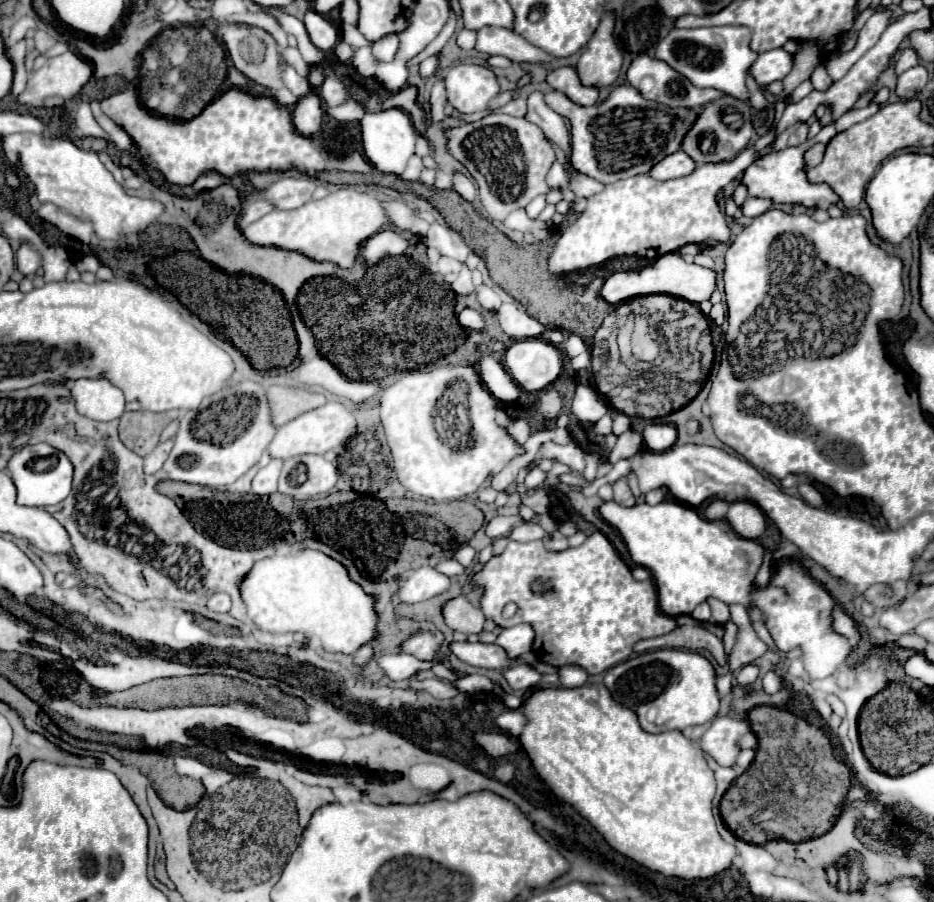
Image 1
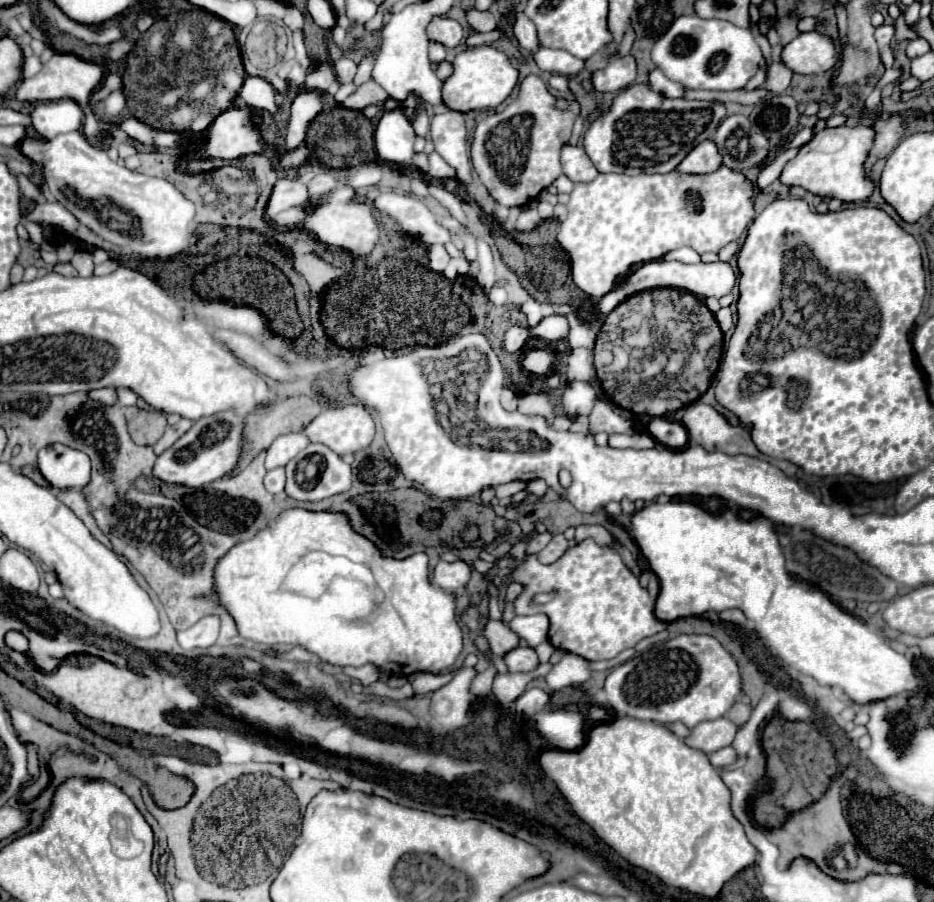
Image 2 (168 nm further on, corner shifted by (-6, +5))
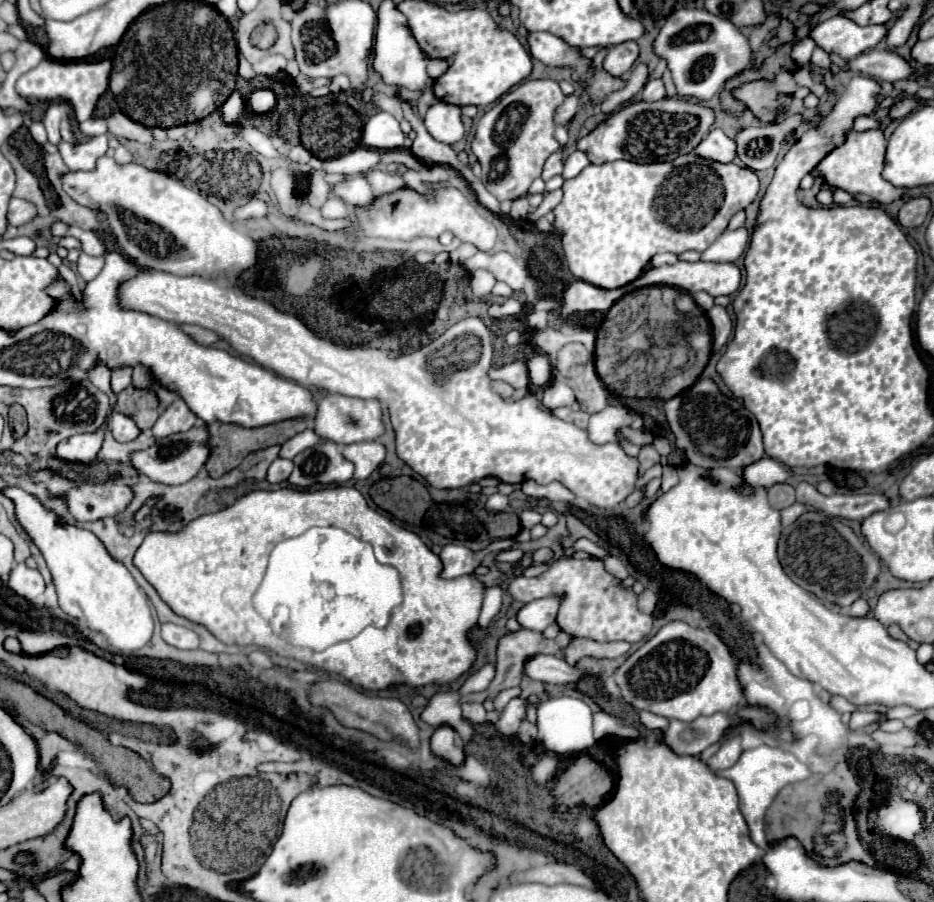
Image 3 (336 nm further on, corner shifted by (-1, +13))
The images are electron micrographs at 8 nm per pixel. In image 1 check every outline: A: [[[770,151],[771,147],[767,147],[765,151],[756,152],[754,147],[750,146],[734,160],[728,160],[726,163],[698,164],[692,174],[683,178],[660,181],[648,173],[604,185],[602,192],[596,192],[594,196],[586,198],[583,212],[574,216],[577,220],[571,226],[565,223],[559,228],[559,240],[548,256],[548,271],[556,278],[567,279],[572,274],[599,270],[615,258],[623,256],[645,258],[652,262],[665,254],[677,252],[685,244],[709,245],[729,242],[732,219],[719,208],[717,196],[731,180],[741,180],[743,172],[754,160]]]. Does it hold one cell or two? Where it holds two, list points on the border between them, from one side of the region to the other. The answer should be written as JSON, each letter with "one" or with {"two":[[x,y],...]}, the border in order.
{"A":"one"}

